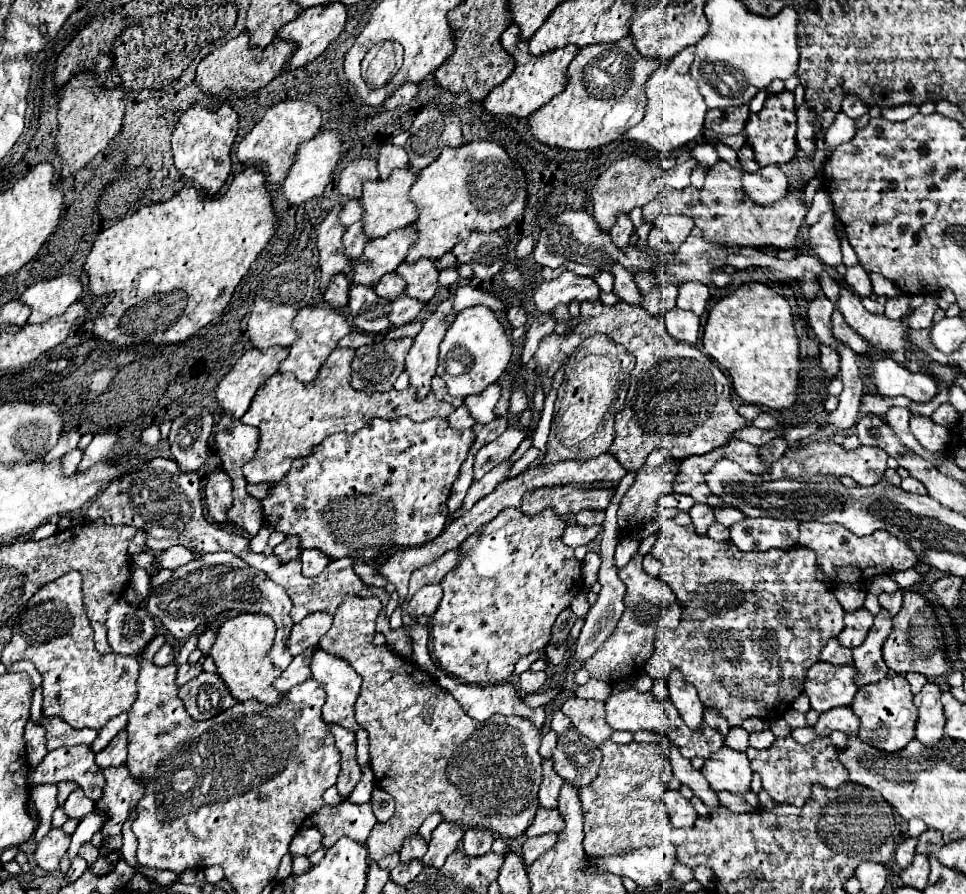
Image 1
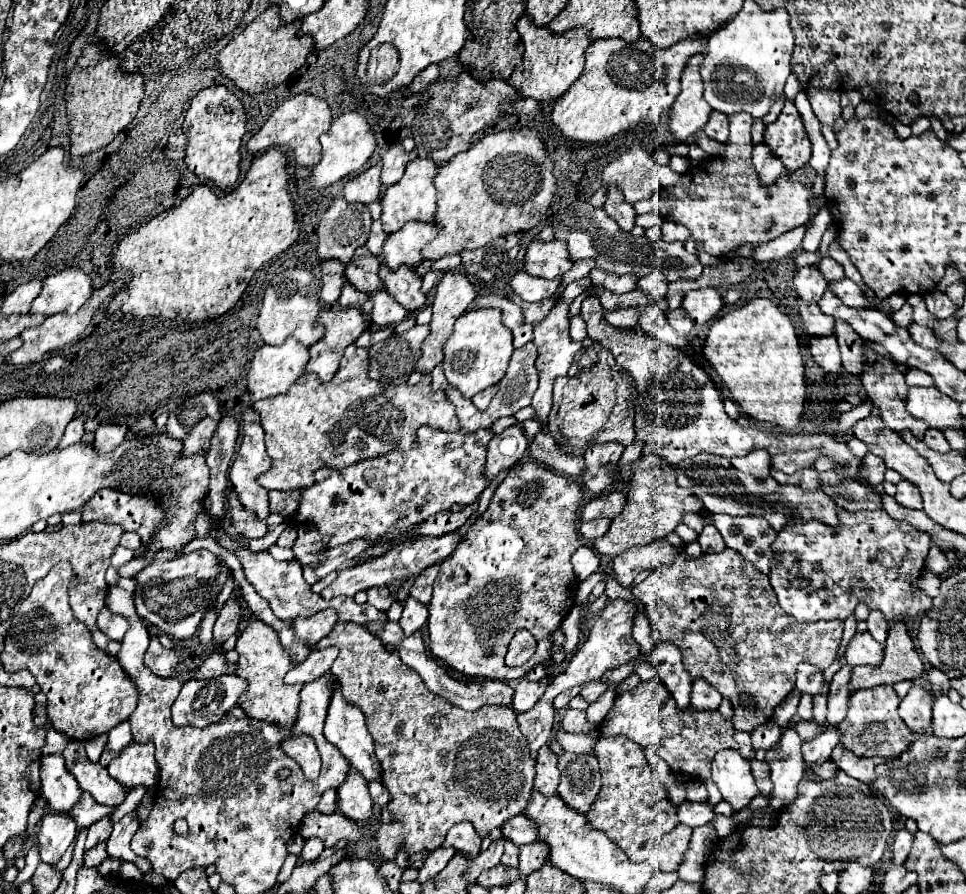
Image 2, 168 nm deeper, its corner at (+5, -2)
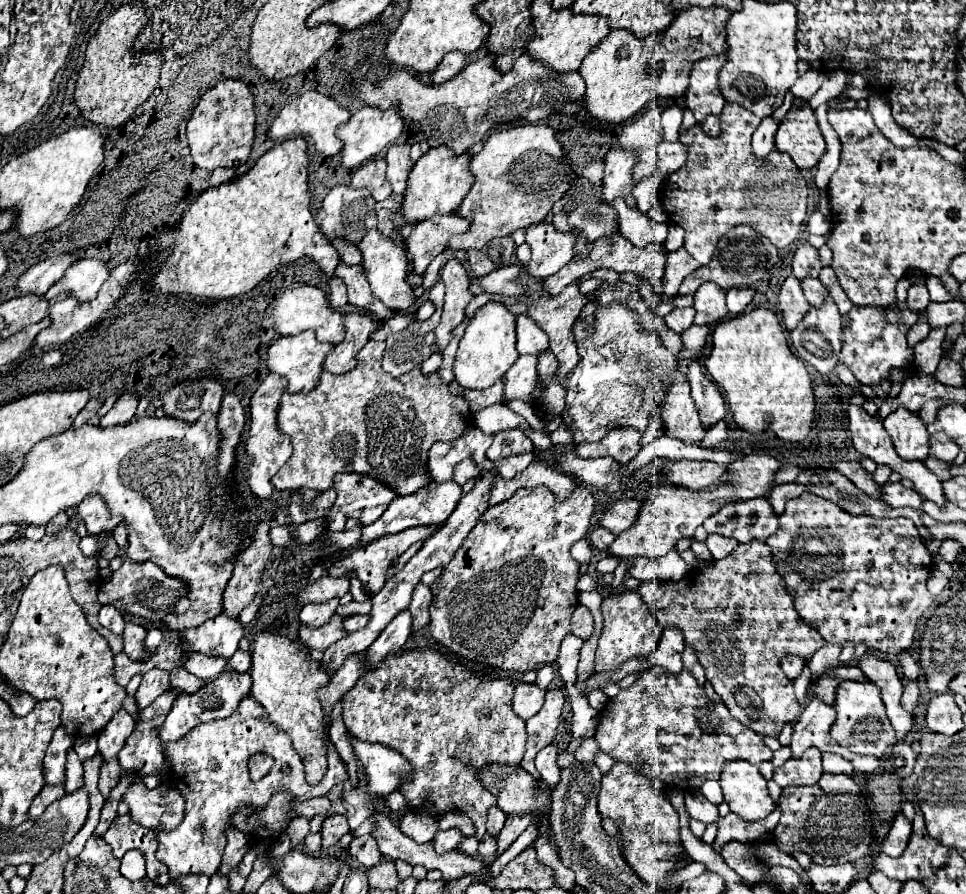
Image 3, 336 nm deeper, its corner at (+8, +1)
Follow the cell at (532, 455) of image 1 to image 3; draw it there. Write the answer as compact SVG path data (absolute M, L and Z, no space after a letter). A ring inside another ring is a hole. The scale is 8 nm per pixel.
M578 483L574 487L574 491L570 493L568 501L560 501L554 493L550 493L550 489L544 489L542 485L536 489L518 489L508 501L502 501L500 505L488 507L484 511L484 517L480 517L480 521L476 523L476 527L468 533L468 537L462 541L462 545L458 547L458 551L454 553L452 561L444 567L442 575L430 585L432 589L432 605L430 605L430 633L432 637L444 645L450 653L464 657L468 661L476 661L482 665L490 665L490 667L498 667L498 669L506 669L506 671L530 671L530 669L538 669L544 667L548 663L554 663L558 659L558 649L560 649L560 641L570 633L570 615L578 605L578 595L576 595L576 581L578 581L578 563L572 559L570 555L570 547L584 539L586 533L590 531L590 519L594 513L594 497L590 493L590 489L584 483Z

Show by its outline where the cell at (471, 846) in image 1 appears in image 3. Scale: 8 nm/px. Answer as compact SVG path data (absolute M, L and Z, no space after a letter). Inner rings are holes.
M456 827L448 829L448 831L438 831L434 835L434 849L436 849L438 855L442 855L442 853L448 853L448 851L456 849L464 839L466 839L466 835Z

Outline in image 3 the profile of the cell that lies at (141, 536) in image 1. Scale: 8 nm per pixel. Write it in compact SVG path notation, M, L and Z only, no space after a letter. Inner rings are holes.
M122 523L122 525L118 525L118 527L112 531L112 535L114 535L114 539L116 539L118 547L120 547L120 555L124 555L126 545L128 545L128 527Z

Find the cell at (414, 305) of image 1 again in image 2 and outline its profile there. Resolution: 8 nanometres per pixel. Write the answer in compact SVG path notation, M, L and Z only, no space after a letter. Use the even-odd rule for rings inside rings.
M375 290L371 294L367 294L369 300L373 302L373 312L371 318L375 324L379 326L397 326L399 322L405 320L407 310L403 310L401 304L397 304L395 300L391 300L391 296L385 290Z

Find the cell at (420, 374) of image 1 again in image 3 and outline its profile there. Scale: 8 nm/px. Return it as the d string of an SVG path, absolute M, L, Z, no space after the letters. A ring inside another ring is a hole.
M456 259L444 265L444 269L440 271L440 279L444 281L446 297L442 307L442 319L436 327L436 351L442 351L450 343L452 331L466 319L464 309L472 299L472 293L468 289L470 279L466 275L466 269Z

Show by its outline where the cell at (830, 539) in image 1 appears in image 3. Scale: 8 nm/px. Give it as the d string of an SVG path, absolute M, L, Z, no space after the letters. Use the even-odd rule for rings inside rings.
M806 491L786 503L784 513L780 515L780 529L768 537L766 543L772 549L772 565L776 565L784 585L796 591L794 607L800 619L818 631L828 643L844 645L846 641L864 641L868 649L896 655L912 645L918 621L934 603L926 589L932 555L922 543L912 519L850 515L840 507L832 507L832 501L824 501Z

